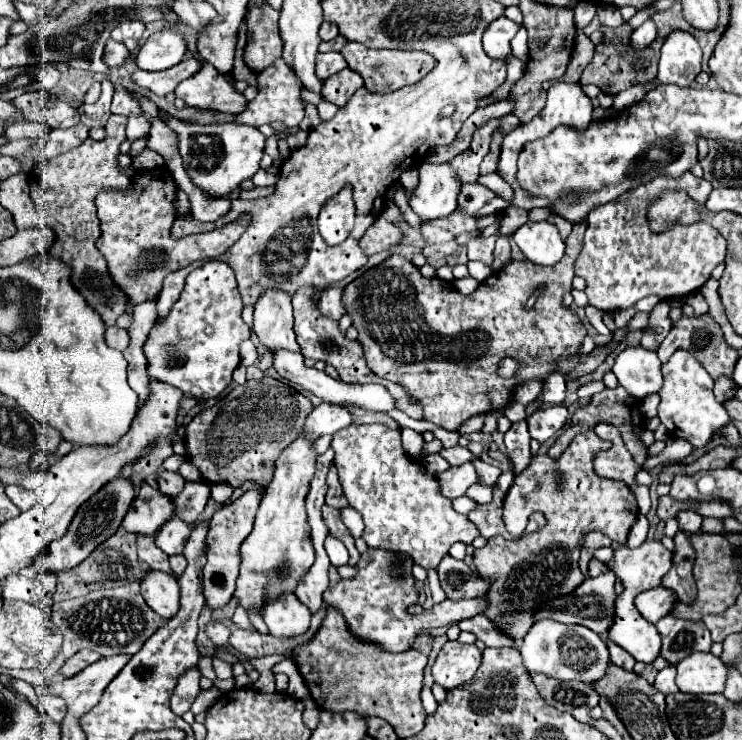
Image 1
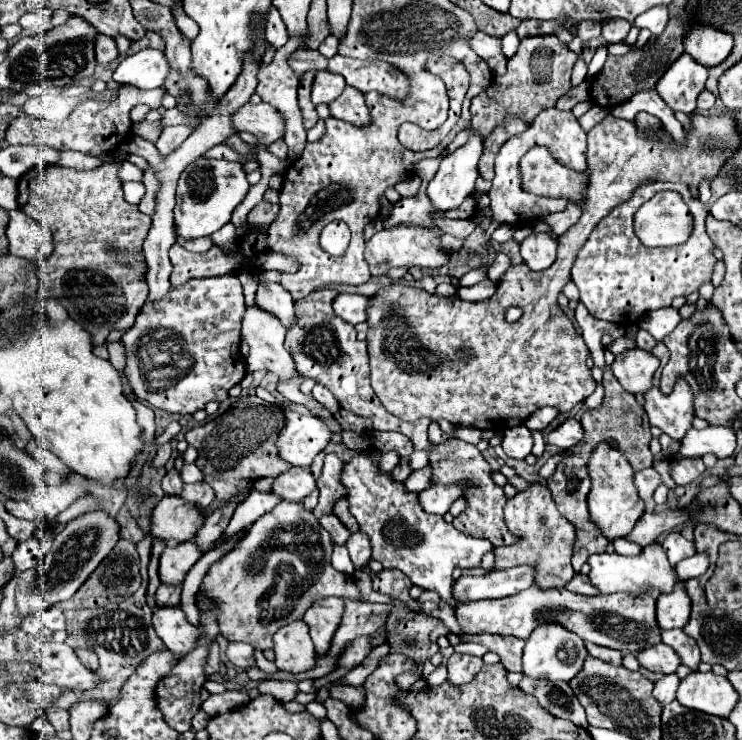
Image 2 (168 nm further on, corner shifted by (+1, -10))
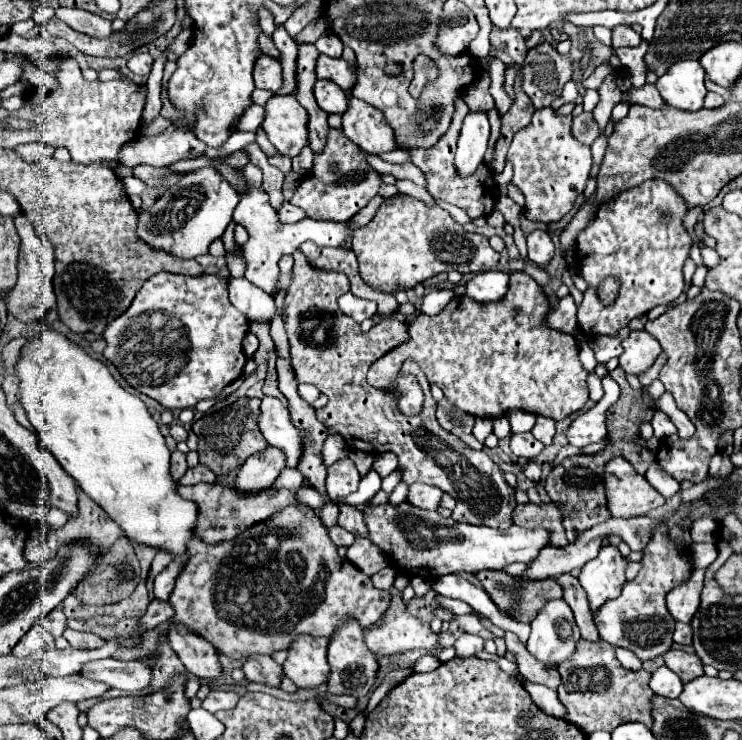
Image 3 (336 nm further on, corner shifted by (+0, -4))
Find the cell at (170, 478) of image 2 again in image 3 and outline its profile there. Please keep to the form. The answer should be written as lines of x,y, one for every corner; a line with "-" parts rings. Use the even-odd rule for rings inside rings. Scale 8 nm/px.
179,450
171,452
171,476
173,476
175,480
179,480
185,472
187,472
185,454
183,454
183,452
179,452

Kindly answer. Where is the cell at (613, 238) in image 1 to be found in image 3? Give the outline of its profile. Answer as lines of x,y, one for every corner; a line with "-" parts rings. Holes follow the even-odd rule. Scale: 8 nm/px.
647,180
627,192
615,196
615,200
607,200
595,216
595,220
577,236
577,264
583,266
583,278
589,288
583,292
583,302
577,306
577,324
589,336
617,336
623,326
627,326
633,318
647,314
651,308
659,304
669,304
677,300
683,292
683,264
689,258
691,238
683,228
681,220
687,214
687,206
683,198
663,180
-
615,276
621,280
619,298
613,306
603,306
595,288
607,278

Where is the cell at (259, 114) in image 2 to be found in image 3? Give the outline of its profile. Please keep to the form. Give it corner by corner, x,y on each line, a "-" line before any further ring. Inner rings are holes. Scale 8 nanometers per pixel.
273,96
265,108
267,108
267,116
261,126
267,132
271,144
283,156
291,156
291,158
297,156
303,150
303,146
307,146
307,140
309,140
309,136
307,136
307,110
293,96

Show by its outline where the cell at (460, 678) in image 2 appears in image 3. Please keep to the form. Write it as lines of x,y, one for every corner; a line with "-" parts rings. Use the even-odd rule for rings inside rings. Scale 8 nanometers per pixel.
463,634
463,636
455,642
457,656
459,656
459,658
475,656
477,652
483,650
483,644
485,644
485,640
483,640
481,636
475,636
475,634

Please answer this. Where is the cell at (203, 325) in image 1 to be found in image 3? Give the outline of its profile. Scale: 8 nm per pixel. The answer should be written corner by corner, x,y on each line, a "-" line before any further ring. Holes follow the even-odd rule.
159,272
151,276
137,292
133,304
107,328
103,340
107,342
103,356
119,370
129,386
141,394
157,400
167,410
193,408
205,398
215,398
227,384
243,374
247,356
243,354
243,338
249,332
249,320
229,302
227,282
215,274
207,276
177,276

